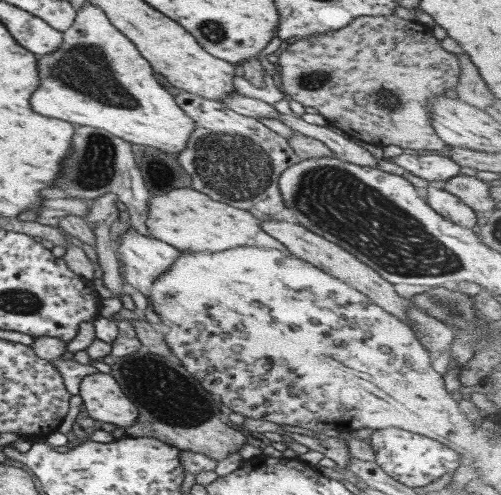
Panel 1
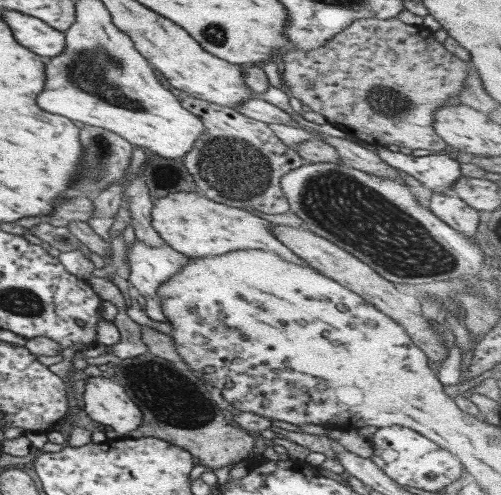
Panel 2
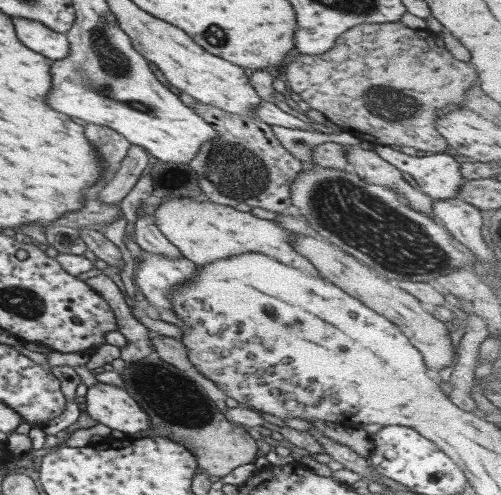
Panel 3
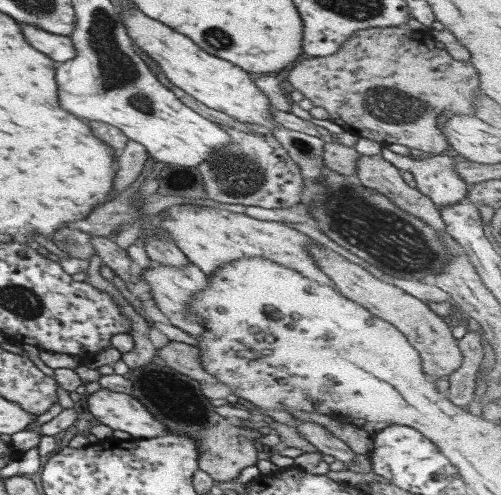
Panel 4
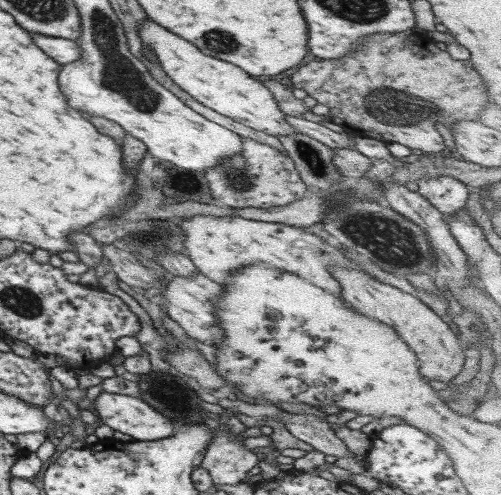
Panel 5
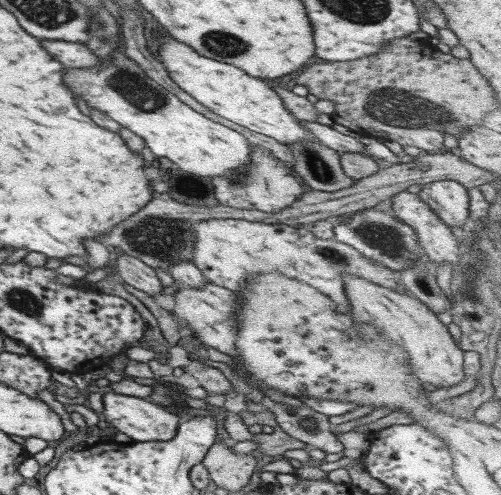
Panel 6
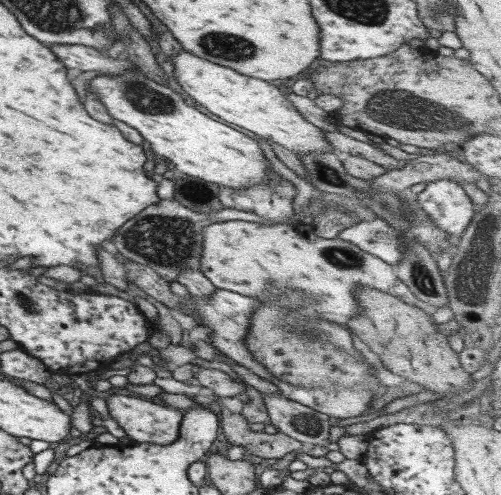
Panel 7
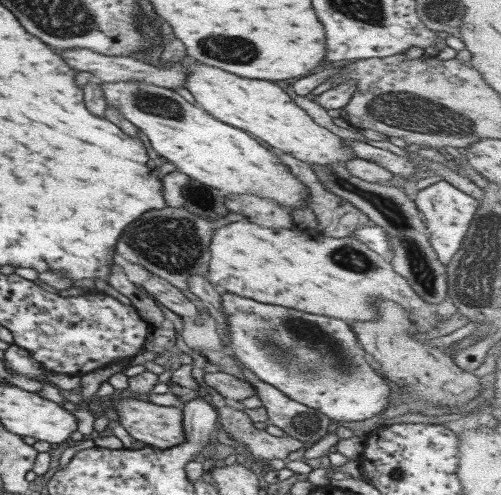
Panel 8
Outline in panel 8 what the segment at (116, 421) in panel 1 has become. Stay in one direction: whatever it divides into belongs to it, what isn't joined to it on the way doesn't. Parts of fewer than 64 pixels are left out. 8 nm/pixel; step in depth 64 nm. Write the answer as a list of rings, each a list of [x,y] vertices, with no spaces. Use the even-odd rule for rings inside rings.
[[[119,398],[112,406],[119,425],[136,441],[161,450],[185,444],[181,409],[133,398]]]

